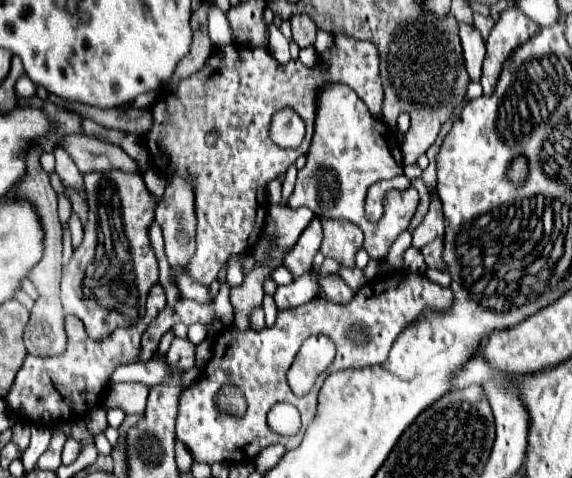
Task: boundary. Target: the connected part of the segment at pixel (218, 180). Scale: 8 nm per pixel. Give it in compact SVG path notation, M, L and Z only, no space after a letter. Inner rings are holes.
M345 34L335 36L335 46L331 50L339 50L339 54L329 52L325 56L325 66L317 64L313 68L303 66L299 60L291 60L289 64L281 66L267 48L243 48L243 46L223 46L215 48L215 54L209 56L205 68L197 74L193 74L187 80L179 82L177 96L169 94L161 102L155 102L151 106L153 110L153 128L147 134L147 144L159 144L161 152L167 156L169 168L167 174L173 174L179 170L185 174L185 170L195 176L195 206L197 206L197 252L195 258L189 264L189 274L203 286L209 286L221 268L223 262L227 262L231 256L249 252L257 240L261 238L263 220L267 216L267 192L265 186L273 178L279 178L279 174L287 172L287 168L309 150L311 136L313 136L313 116L317 110L317 92L325 84L347 84L351 90L357 92L357 96L367 104L369 112L379 118L381 116L381 102L383 102L383 86L379 78L379 54L377 48L371 42L361 42ZM283 108L295 110L305 126L307 134L299 148L279 148L269 138L269 122L271 116ZM207 132L217 132L217 142L213 148L203 146L203 138Z

